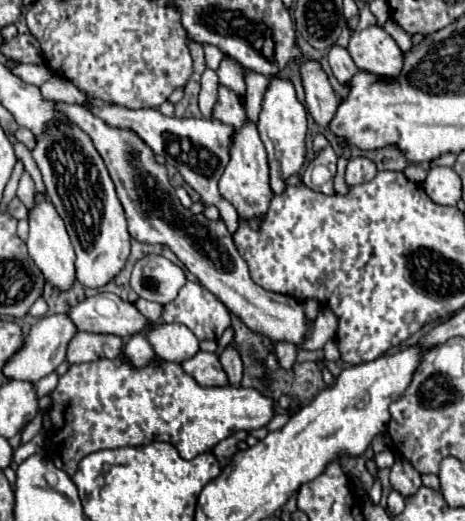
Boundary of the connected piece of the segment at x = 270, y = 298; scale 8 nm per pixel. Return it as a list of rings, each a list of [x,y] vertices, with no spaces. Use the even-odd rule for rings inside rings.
[[[58,101],[56,111],[66,115],[72,123],[76,123],[92,137],[94,147],[102,155],[116,185],[118,199],[126,211],[130,237],[134,237],[136,241],[160,243],[170,247],[170,251],[184,263],[184,267],[194,273],[200,283],[208,291],[212,291],[250,331],[260,333],[274,343],[288,341],[298,345],[304,341],[306,331],[312,323],[306,321],[302,303],[286,295],[270,293],[250,279],[248,265],[240,257],[224,221],[206,219],[204,213],[198,213],[194,219],[190,209],[180,205],[176,191],[170,185],[166,167],[156,161],[152,149],[148,149],[148,145],[144,145],[144,141],[136,133],[132,133],[130,129],[112,129],[84,105],[68,105]]]

